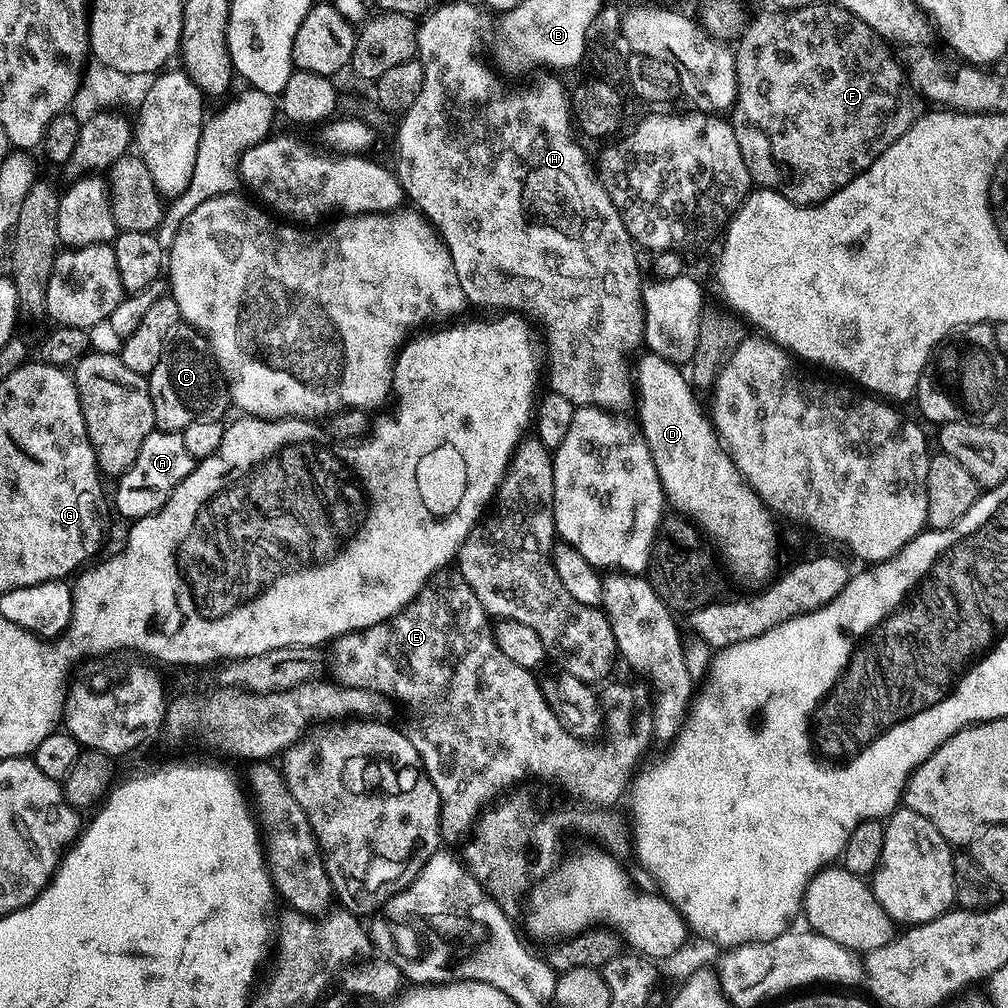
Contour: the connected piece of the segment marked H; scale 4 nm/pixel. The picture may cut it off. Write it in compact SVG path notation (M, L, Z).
M448 2L443 3L439 8L433 9L423 21L422 29L417 33L417 49L418 58L423 66L422 74L422 91L418 93L418 99L414 102L414 106L410 106L399 117L400 129L396 132L396 166L394 165L394 173L400 181L401 190L405 197L410 201L413 200L415 211L423 214L428 223L436 229L441 240L444 241L448 248L450 258L454 262L454 270L458 274L458 282L462 282L462 290L464 291L464 299L469 305L477 304L480 308L497 308L497 313L507 314L515 313L527 318L529 321L538 323L544 327L544 344L548 347L548 385L551 391L562 394L566 398L570 398L570 402L577 406L591 406L594 408L604 408L607 412L614 412L617 414L627 413L627 408L634 404L634 358L632 362L632 355L636 351L641 351L644 341L644 302L642 294L642 281L640 282L640 260L636 257L638 253L637 245L634 243L632 235L626 230L626 226L620 217L620 211L614 206L614 202L610 198L610 194L606 194L606 190L600 184L600 177L588 165L588 156L580 149L578 141L572 137L572 130L574 132L574 119L570 111L570 100L564 92L560 81L554 78L544 78L538 81L534 88L519 92L516 88L503 88L499 78L479 60L477 48L480 44L480 28L482 22L480 20L479 12L468 2Z

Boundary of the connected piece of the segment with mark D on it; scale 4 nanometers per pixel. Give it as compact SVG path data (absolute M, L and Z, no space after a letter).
M646 354L641 362L639 359L638 369L636 376L638 379L638 408L640 404L640 420L638 419L638 427L641 432L644 433L644 441L648 443L648 449L650 454L654 458L654 466L658 470L658 478L660 479L660 484L664 487L664 499L673 509L684 508L684 513L691 512L691 516L695 519L700 520L700 523L704 524L706 528L709 528L712 534L711 543L714 545L715 551L718 553L720 551L720 556L724 559L724 564L728 567L728 572L736 580L741 580L741 585L744 586L764 586L769 583L772 579L772 571L774 570L774 552L778 548L778 542L776 542L776 520L777 517L774 515L772 509L768 508L767 505L760 501L760 495L757 494L755 490L751 488L748 484L741 484L740 480L737 479L736 472L733 472L732 464L729 464L727 457L729 454L720 452L720 448L717 447L716 440L720 437L720 433L717 432L715 424L712 423L709 413L706 411L702 405L696 401L696 396L694 393L693 385L690 383L689 377L684 376L677 365L672 364L670 361L666 361L661 357L653 354Z

